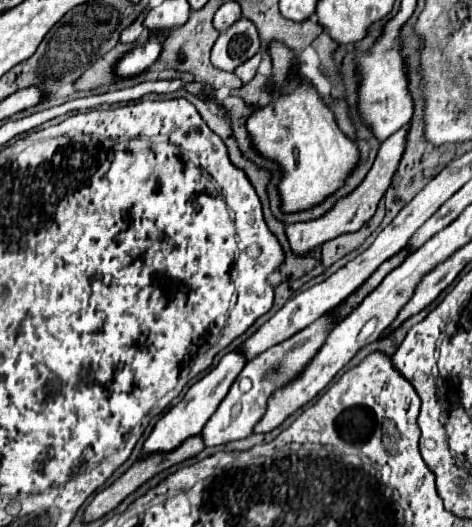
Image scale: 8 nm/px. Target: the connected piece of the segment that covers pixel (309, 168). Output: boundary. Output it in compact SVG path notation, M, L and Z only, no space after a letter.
M272 43L270 57L274 69L270 87L272 91L280 93L280 97L274 97L268 105L256 109L250 115L246 127L248 133L254 137L256 149L282 165L284 177L278 185L282 209L302 211L322 203L330 193L334 193L344 183L344 179L358 161L358 149L338 129L330 107L316 95L312 85L300 81L300 85L294 89L286 87L286 75L294 65L292 51L282 43Z

